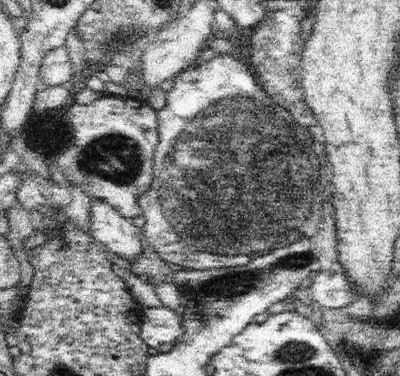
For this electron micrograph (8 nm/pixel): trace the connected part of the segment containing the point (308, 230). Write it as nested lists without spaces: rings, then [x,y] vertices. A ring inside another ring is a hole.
[[[237,53],[218,54],[204,65],[188,67],[181,71],[173,81],[174,87],[167,93],[165,106],[156,113],[158,143],[153,153],[152,183],[150,189],[138,197],[141,215],[146,220],[146,225],[142,229],[145,241],[164,261],[170,261],[170,263],[181,265],[184,268],[203,270],[244,265],[272,250],[286,247],[286,245],[296,243],[304,238],[311,238],[320,225],[321,209],[323,203],[328,199],[322,193],[331,190],[331,183],[319,180],[320,161],[318,157],[327,159],[323,149],[325,137],[322,127],[319,124],[310,128],[300,127],[288,110],[282,109],[282,106],[274,103],[274,100],[266,92],[263,92],[262,85],[258,85],[255,75],[252,75],[252,71],[248,70],[248,66],[240,62]]]

